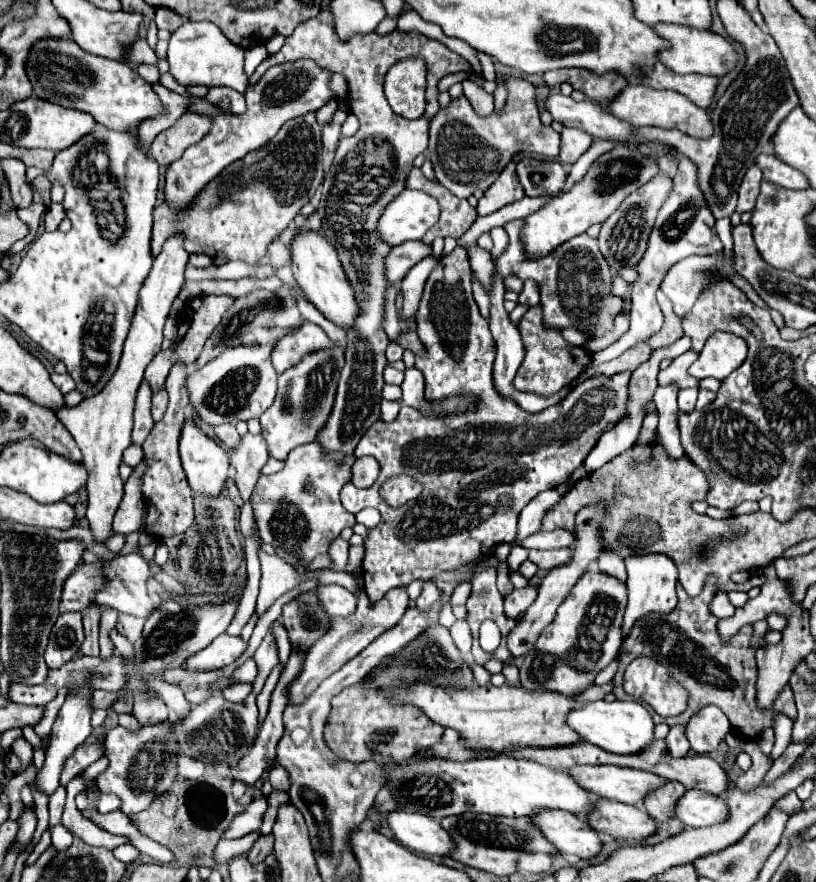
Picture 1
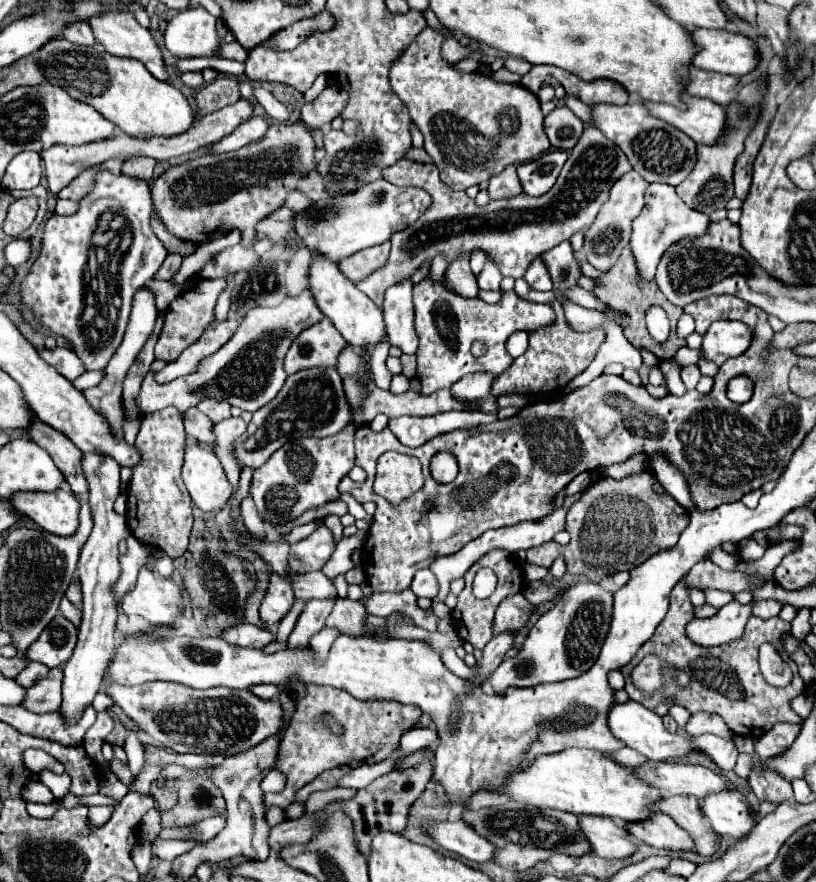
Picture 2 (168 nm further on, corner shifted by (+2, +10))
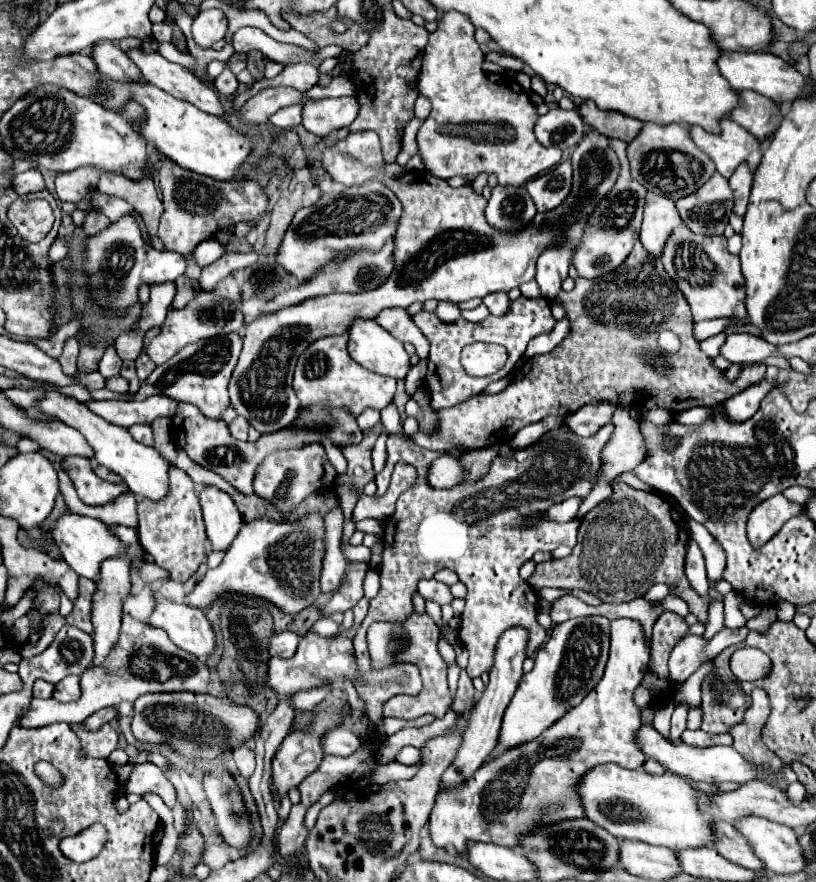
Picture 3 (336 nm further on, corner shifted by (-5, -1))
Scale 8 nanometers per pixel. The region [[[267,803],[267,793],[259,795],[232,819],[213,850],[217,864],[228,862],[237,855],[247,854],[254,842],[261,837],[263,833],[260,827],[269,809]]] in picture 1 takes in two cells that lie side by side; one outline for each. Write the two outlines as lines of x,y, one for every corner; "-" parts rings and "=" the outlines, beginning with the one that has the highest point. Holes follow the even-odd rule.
267,793
253,798
253,802
245,806
243,810
232,819
227,829
222,833
221,838
239,839
254,831
259,831
269,809
267,805
=
259,830
239,837
239,839
225,839
223,837
213,850
215,862
220,864
230,861
233,857
237,857
237,855
247,854
254,845
254,842
257,841
262,834
262,831

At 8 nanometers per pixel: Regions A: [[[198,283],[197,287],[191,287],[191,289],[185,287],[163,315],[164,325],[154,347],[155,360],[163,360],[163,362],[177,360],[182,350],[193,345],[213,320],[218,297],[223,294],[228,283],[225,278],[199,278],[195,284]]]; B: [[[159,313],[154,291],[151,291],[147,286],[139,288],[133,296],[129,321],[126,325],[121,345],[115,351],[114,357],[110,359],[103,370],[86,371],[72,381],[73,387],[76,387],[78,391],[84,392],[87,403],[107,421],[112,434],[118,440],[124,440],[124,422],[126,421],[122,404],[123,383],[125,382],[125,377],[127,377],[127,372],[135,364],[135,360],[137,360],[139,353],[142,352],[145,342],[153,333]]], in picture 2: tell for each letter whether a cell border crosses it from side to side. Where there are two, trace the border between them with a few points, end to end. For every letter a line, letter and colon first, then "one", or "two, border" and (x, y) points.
A: one
B: two, border (102, 370), (100, 380), (93, 386), (90, 386), (85, 392)

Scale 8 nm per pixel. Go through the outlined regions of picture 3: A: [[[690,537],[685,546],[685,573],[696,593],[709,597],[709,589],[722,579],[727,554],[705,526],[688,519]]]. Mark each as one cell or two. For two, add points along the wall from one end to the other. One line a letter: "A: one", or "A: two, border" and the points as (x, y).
A: two, border (691, 536), (701, 550), (706, 578), (712, 584)

